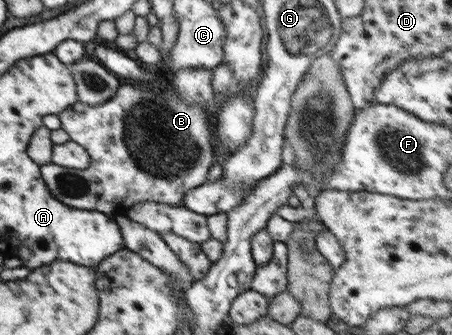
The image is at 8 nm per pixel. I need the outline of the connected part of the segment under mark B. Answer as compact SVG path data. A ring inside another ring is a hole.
M183 68L179 69L172 74L170 74L170 82L173 85L174 90L171 91L170 88L163 93L163 91L155 97L152 93L151 88L147 90L144 85L124 82L117 89L115 96L111 97L104 104L99 105L87 105L85 102L77 102L69 106L64 112L59 114L59 119L61 120L61 129L65 130L72 142L79 144L85 151L88 152L90 156L90 164L85 170L76 170L71 168L64 168L60 165L49 163L40 166L40 174L42 180L47 185L49 192L59 200L62 204L70 206L71 208L77 208L81 210L91 210L102 212L103 214L113 216L113 214L125 215L129 207L137 202L153 201L171 205L183 205L183 197L189 189L193 189L206 182L206 177L208 171L211 169L213 163L215 163L213 147L211 144L215 141L214 135L211 132L211 124L209 124L209 114L207 111L209 108L215 106L215 99L217 97L216 92L213 90L213 70L207 68Z

